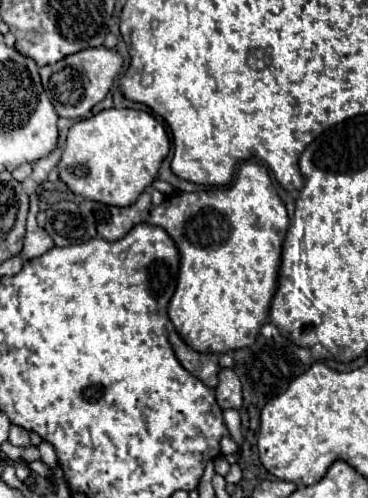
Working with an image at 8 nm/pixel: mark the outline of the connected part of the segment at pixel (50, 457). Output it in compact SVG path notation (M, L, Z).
M42 440L40 442L40 446L38 446L38 450L40 450L40 454L42 454L42 462L44 464L48 464L52 470L54 470L54 466L58 464L58 460L56 460L56 450L54 450L54 446L50 444L50 442L46 442L46 440Z

